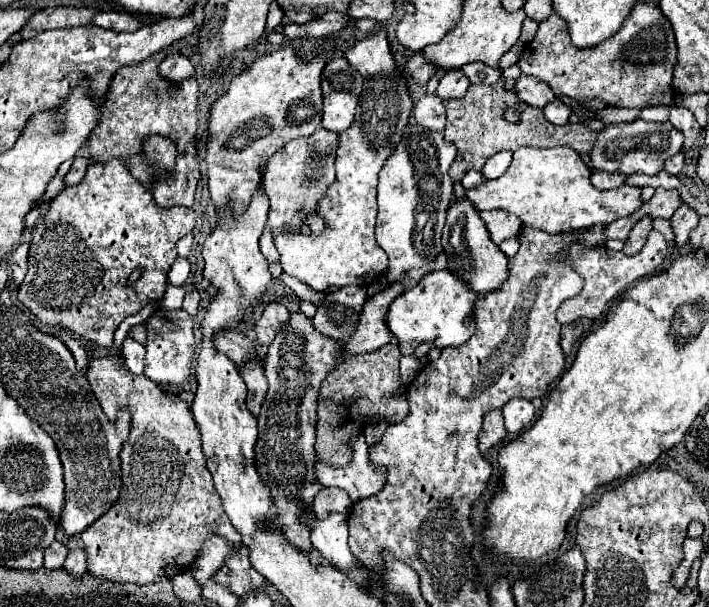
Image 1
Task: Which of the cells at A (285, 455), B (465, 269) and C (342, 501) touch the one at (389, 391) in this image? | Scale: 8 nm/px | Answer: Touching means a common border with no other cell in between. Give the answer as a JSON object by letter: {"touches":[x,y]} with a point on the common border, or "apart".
{"A":{"touches":[320,386]},"B":"apart","C":"apart"}

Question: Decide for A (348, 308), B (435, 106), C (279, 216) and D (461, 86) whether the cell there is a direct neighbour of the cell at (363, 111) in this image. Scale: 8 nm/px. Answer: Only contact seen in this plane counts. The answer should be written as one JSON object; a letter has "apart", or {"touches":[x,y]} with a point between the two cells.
{"A":{"touches":[352,284]},"B":{"touches":[412,111]},"C":{"touches":[335,173]},"D":"apart"}

